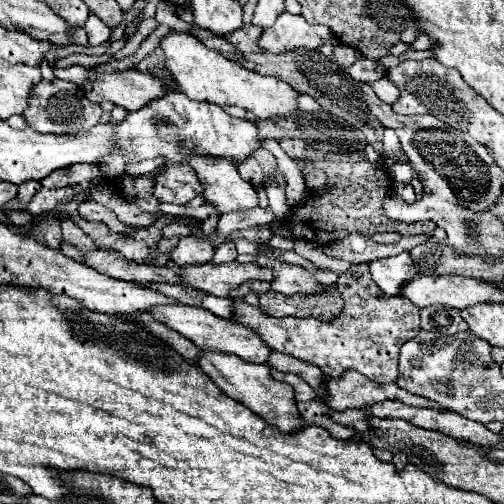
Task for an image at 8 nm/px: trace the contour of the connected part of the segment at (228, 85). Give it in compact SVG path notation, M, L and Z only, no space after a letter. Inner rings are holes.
M172 33L162 39L160 47L166 53L166 69L172 73L180 91L194 101L214 103L218 107L236 105L252 113L254 119L288 117L298 111L298 91L276 77L264 77L246 67L224 59L218 51L208 49L198 37L190 33Z

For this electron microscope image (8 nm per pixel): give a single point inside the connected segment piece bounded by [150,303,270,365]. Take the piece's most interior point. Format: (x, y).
(208, 331)

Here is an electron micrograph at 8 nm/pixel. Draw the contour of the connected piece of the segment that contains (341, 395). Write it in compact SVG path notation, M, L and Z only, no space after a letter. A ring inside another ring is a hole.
M346 371L346 375L342 379L328 379L328 405L336 411L368 409L374 403L380 403L386 399L402 401L402 403L414 405L414 407L428 407L428 409L446 411L438 403L424 399L424 397L418 397L418 395L412 395L410 391L398 387L396 383L380 385L376 381L366 379L364 375L360 375L356 371Z

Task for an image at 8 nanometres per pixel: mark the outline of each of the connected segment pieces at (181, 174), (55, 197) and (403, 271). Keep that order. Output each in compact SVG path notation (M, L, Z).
M164 163L154 175L154 197L164 203L184 205L202 193L196 171L186 163Z
M60 187L56 191L48 191L48 189L40 189L32 201L28 203L28 213L30 215L40 215L40 213L46 213L46 211L52 211L58 203L62 203L62 197L64 201L72 201L76 199L76 191L70 189L70 187Z
M406 251L396 257L370 261L368 265L372 271L372 279L386 295L400 295L402 287L420 273L418 263Z

